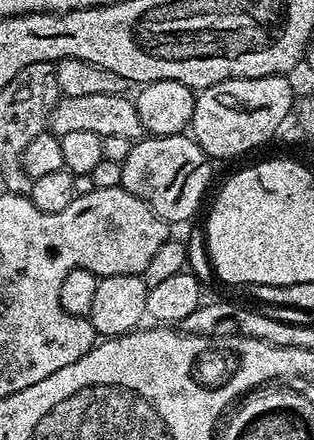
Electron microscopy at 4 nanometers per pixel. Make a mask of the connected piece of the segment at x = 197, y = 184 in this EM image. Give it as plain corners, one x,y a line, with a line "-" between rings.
188,134
154,135
134,142
127,161
121,165
121,184
127,193
139,197
170,225
189,219
201,207
205,195
205,150

